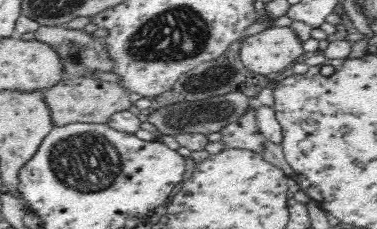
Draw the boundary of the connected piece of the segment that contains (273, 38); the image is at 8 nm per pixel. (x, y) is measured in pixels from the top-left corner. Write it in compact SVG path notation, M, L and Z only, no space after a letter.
M274 27L244 37L239 48L242 64L258 74L272 74L274 79L286 74L300 58L303 42L290 27Z

